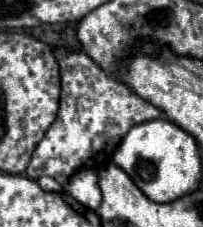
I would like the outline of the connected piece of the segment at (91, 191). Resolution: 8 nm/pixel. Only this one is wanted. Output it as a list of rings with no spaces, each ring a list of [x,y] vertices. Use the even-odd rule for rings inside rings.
[[[81,169],[80,171],[70,177],[70,181],[64,185],[64,191],[70,193],[84,207],[95,211],[99,208],[102,201],[98,175],[90,169]]]

